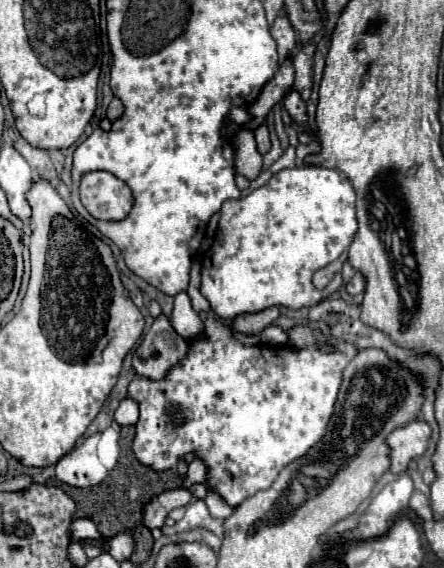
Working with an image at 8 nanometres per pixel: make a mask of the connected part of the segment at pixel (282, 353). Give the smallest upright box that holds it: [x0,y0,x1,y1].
[129,319,357,507]

